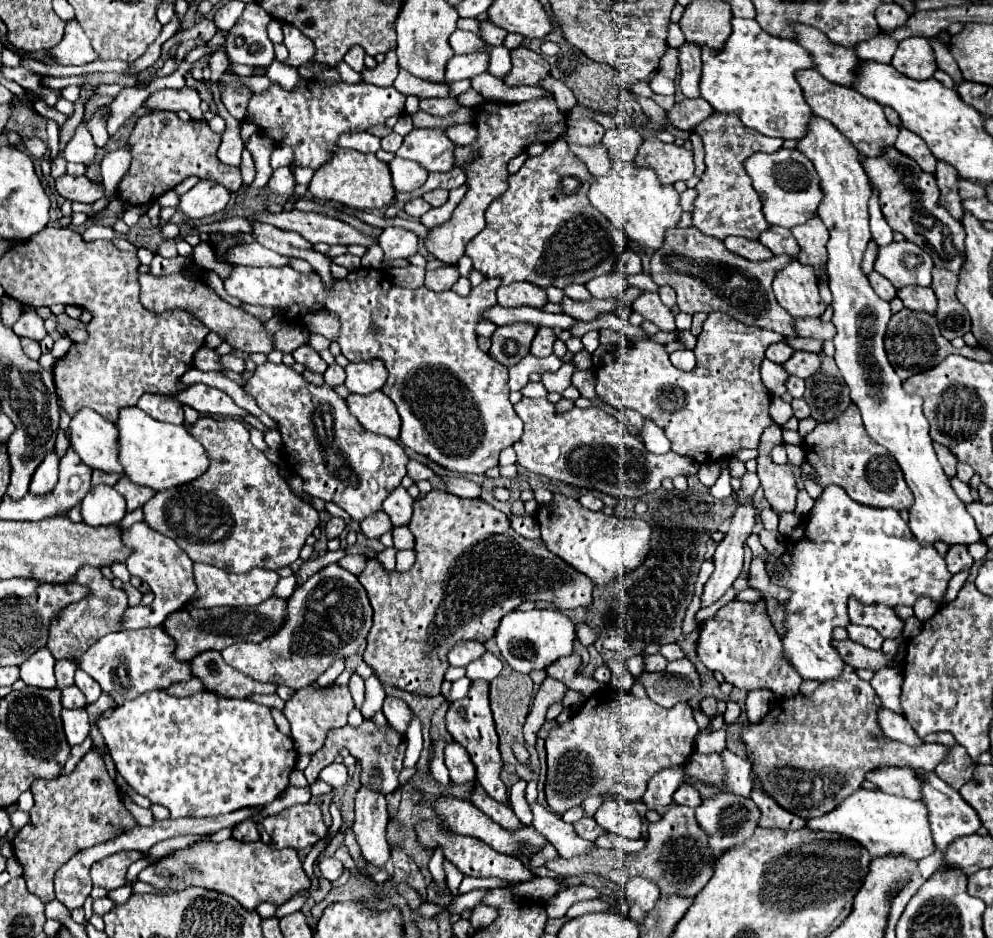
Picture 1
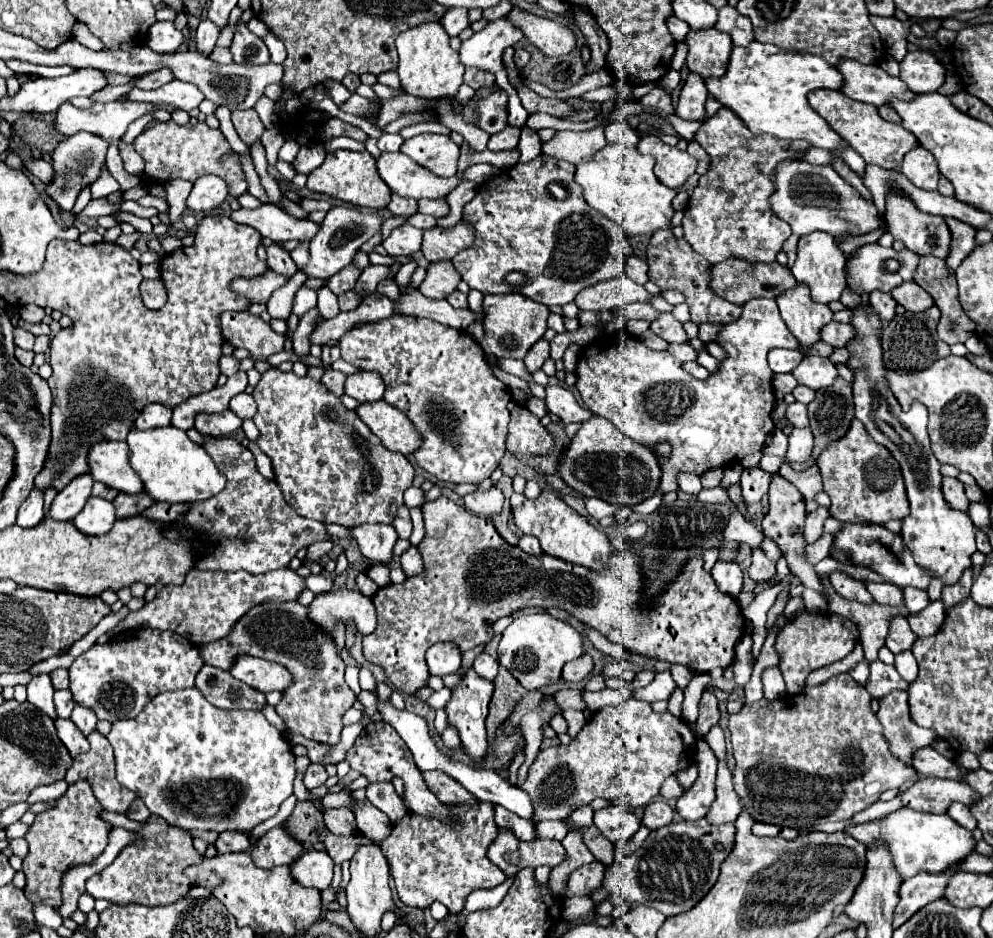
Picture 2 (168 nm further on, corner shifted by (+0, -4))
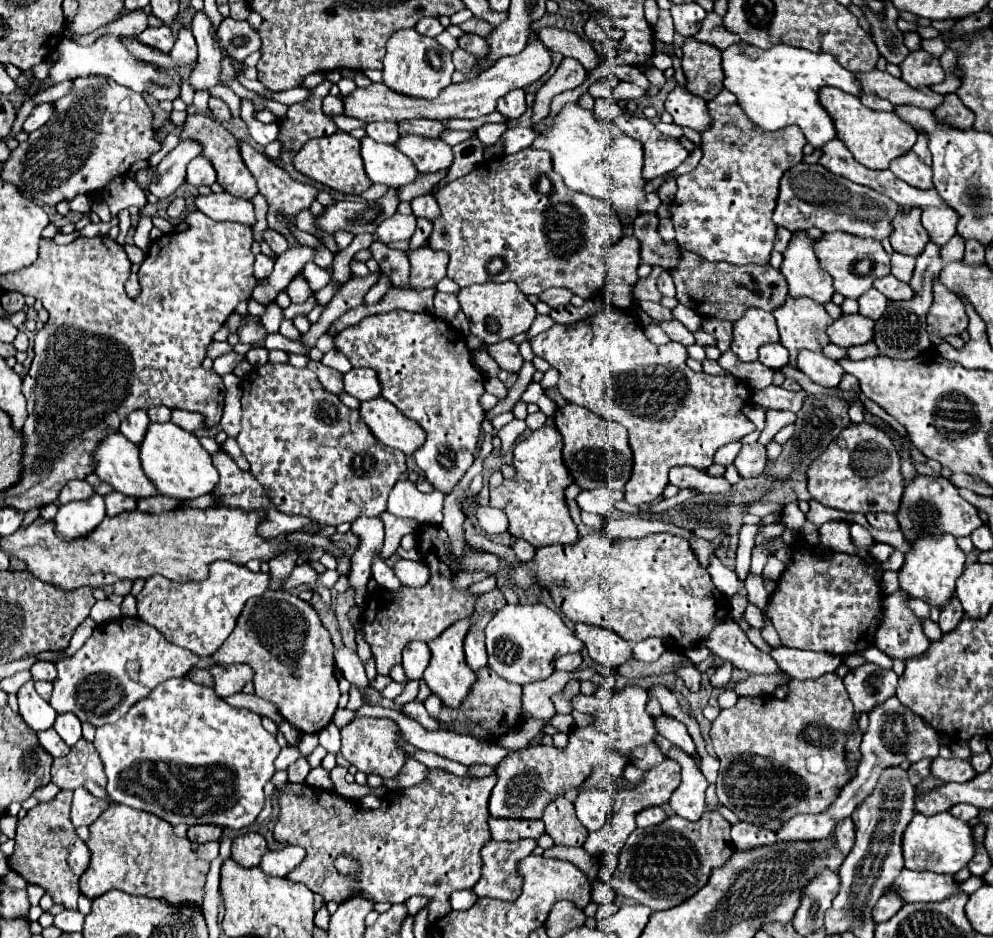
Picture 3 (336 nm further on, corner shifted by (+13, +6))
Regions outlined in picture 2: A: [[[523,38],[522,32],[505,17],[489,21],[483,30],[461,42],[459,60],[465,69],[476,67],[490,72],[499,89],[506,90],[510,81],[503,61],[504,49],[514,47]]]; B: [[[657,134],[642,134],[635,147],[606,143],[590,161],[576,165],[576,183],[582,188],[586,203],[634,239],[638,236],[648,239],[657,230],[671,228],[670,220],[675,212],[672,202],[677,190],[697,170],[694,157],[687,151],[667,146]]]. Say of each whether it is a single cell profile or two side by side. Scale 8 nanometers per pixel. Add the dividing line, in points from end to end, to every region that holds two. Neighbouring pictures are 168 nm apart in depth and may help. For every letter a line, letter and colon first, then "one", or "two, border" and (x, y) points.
A: one
B: two, border (635, 146), (639, 151), (650, 154), (654, 158), (654, 174), (664, 184), (676, 190)

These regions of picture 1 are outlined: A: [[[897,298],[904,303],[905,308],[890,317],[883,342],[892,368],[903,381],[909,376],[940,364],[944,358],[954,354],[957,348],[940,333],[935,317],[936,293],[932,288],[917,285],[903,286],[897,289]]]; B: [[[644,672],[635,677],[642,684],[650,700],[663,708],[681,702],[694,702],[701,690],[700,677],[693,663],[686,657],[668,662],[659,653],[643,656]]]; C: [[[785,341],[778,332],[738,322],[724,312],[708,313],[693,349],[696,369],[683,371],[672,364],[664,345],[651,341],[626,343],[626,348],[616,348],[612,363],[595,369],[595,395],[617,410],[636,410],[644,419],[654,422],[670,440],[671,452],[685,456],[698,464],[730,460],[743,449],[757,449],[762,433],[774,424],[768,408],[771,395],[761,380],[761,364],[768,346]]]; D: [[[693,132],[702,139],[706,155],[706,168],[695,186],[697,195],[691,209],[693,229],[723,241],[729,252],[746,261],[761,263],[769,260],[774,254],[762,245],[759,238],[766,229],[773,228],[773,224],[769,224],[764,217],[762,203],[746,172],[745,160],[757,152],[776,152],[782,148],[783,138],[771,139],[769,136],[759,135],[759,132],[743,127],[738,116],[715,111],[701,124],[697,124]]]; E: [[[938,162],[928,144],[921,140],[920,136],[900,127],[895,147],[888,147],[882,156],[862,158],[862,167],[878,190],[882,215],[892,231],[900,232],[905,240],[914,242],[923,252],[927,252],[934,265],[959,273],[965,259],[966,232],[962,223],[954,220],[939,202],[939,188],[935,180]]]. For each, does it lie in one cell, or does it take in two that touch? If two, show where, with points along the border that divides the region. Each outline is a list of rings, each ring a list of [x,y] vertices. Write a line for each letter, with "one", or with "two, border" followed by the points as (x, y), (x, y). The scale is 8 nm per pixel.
A: two, border (905, 308), (908, 307), (934, 314)
B: two, border (669, 662), (660, 671), (644, 672)
C: one
D: two, border (723, 241), (729, 235), (758, 241)
E: two, border (895, 146), (903, 154), (910, 157), (923, 171), (934, 175)

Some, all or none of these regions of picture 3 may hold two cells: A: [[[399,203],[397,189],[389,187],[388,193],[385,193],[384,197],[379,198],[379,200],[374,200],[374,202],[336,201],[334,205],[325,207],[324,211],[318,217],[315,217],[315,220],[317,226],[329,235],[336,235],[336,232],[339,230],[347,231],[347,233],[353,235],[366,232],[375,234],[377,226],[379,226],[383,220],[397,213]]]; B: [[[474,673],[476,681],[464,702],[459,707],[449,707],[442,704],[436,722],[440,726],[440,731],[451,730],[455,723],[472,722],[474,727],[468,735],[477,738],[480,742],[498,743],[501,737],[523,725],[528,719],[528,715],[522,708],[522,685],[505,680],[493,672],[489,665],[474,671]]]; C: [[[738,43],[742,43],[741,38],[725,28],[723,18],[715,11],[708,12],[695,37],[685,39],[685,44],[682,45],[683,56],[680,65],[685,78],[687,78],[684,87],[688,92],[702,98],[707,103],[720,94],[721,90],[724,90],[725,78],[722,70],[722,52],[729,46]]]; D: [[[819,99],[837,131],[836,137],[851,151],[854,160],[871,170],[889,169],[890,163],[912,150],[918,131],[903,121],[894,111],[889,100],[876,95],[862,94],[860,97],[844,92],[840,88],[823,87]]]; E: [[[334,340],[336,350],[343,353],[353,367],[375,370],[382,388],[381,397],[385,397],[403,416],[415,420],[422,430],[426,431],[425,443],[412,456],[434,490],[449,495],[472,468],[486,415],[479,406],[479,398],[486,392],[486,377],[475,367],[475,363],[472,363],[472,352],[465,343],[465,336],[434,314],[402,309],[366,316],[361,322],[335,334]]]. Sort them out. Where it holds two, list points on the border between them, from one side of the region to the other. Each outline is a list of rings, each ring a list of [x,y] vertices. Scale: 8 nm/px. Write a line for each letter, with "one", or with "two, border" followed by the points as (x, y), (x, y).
A: one
B: one
C: two, border (693, 37), (713, 45), (721, 52)
D: two, border (860, 97), (860, 100), (870, 109), (893, 111)
E: one

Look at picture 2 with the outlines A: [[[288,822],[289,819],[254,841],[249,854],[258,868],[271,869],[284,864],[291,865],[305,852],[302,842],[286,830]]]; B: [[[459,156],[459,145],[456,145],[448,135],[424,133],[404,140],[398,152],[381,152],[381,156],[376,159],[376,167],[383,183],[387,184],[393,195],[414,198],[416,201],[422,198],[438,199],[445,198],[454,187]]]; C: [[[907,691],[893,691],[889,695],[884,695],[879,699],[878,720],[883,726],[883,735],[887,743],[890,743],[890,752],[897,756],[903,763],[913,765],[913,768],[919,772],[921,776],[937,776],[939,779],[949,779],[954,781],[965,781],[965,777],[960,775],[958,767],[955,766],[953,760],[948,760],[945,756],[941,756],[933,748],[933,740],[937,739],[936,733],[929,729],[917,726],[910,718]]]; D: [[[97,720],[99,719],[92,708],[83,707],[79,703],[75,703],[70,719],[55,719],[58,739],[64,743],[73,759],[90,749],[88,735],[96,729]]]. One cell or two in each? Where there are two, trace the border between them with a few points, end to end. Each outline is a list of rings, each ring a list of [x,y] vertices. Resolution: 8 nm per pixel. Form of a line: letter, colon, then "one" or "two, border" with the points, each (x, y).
A: one
B: two, border (399, 151), (402, 151), (435, 175), (453, 178)
C: two, border (931, 746), (920, 747), (912, 755), (912, 763)
D: two, border (71, 719), (78, 728), (87, 737)

